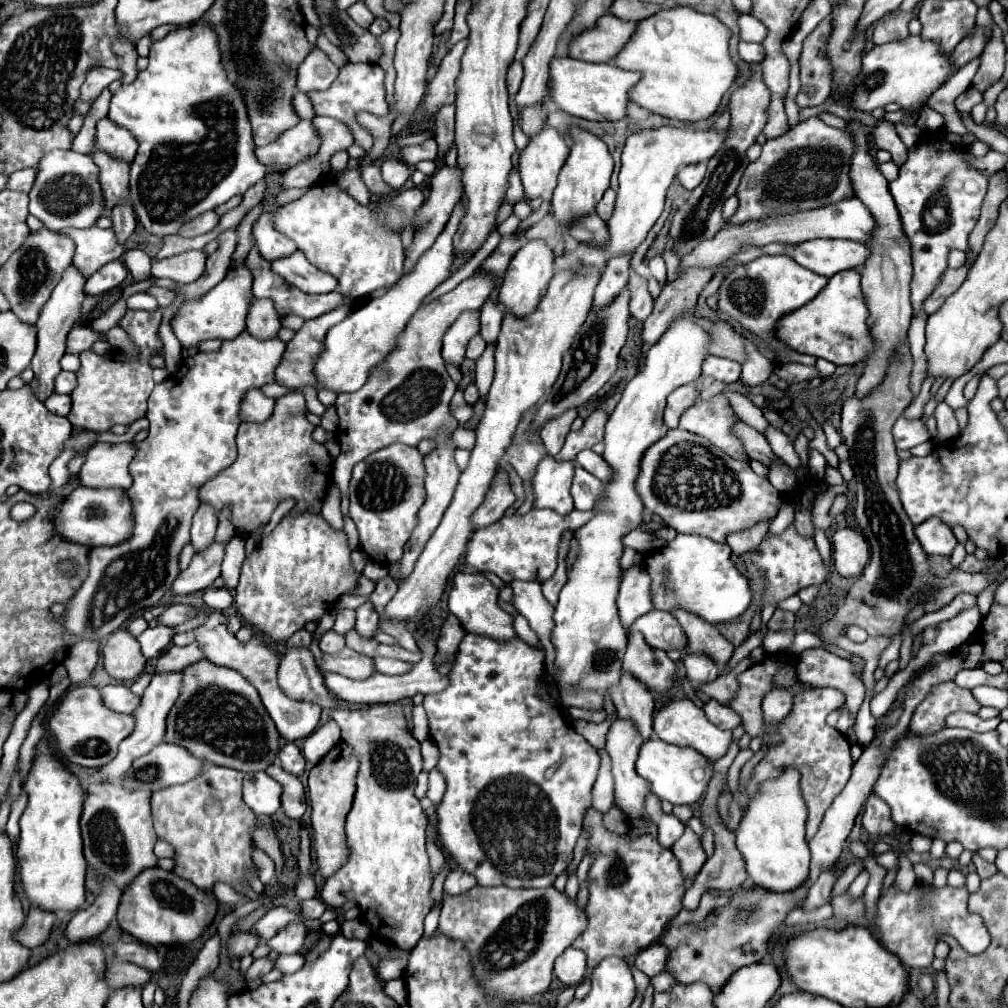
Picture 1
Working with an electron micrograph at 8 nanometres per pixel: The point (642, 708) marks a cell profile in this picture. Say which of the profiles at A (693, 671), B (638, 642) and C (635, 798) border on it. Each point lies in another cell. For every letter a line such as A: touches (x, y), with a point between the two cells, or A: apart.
A: apart
B: touches (640, 680)
C: touches (634, 724)

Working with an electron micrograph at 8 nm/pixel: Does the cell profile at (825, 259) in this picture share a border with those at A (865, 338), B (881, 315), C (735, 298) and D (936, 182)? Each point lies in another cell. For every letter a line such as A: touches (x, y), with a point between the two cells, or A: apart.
A: touches (842, 271)
B: touches (867, 258)
C: touches (807, 267)
D: apart

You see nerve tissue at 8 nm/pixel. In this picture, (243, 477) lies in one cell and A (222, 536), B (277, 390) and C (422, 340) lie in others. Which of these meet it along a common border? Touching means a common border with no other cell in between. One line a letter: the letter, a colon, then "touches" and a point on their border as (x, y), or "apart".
A: touches (230, 514)
B: touches (283, 395)
C: touches (331, 470)

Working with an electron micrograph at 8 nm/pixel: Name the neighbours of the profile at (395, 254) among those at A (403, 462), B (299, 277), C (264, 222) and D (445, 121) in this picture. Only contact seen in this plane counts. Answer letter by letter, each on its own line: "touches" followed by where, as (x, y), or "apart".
A: apart
B: touches (319, 267)
C: touches (282, 231)
D: apart

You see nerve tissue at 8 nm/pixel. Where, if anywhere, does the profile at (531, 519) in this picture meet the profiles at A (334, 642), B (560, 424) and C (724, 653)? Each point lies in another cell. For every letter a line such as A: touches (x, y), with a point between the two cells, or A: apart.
A: apart
B: apart
C: apart

